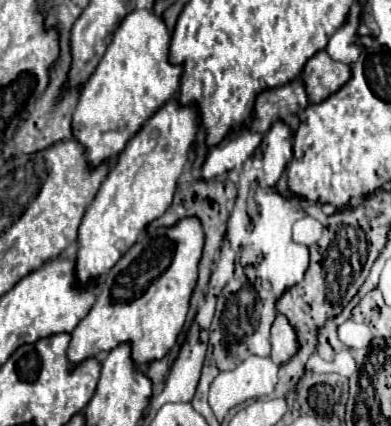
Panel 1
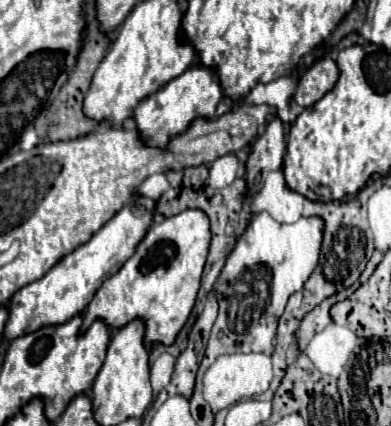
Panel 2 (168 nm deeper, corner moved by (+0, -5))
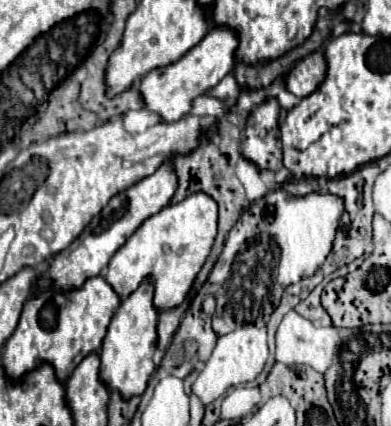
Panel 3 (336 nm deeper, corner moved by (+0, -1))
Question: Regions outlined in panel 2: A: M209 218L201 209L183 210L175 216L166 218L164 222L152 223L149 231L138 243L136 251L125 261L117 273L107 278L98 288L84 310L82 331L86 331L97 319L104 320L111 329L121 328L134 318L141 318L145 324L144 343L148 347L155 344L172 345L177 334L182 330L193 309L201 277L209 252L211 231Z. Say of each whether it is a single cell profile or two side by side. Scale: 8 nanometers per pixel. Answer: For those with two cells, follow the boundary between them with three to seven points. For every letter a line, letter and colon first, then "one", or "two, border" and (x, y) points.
A: one

